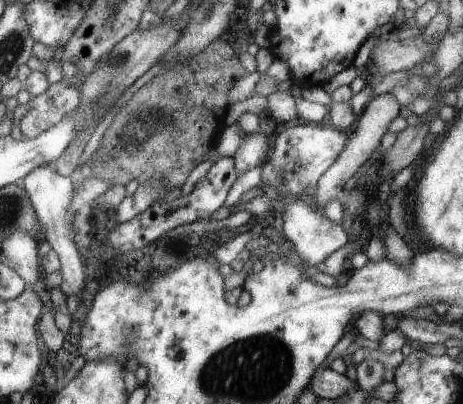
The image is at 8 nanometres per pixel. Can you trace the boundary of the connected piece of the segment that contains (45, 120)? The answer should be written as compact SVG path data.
M59 79L56 83L49 83L41 94L30 97L29 110L25 112L25 115L19 122L20 132L23 134L23 137L37 136L39 133L49 129L50 126L55 125L55 122L59 122L65 114L69 114L77 106L78 98L78 90L73 88L73 86L69 86L67 80Z

